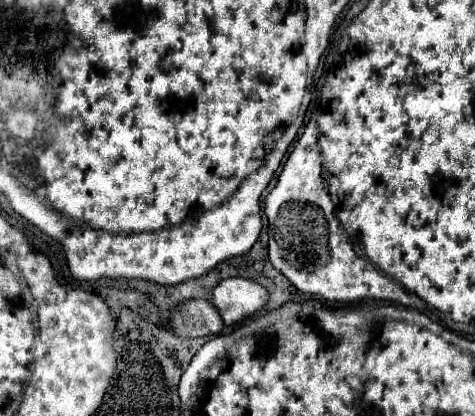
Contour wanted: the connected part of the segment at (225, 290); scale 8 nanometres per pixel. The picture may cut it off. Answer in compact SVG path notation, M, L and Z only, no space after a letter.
M228 278L222 280L214 292L212 292L212 306L218 308L222 322L226 326L232 326L240 320L244 320L246 316L254 316L258 310L264 308L268 300L268 292L248 280L248 278Z

